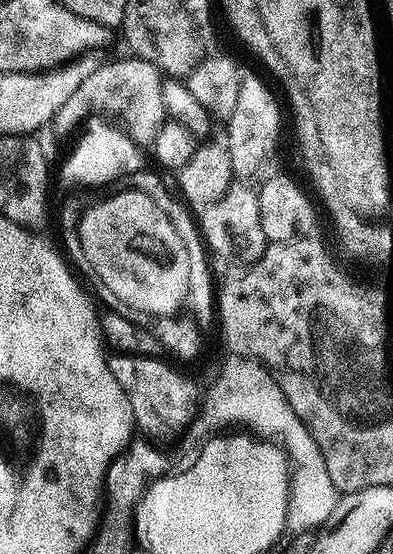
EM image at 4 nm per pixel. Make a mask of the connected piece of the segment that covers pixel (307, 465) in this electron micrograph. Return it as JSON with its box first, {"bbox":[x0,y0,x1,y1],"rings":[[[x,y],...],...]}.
{"bbox":[192,355,340,535],"rings":[[[234,355],[229,359],[231,361],[219,371],[214,386],[207,393],[205,390],[204,400],[192,422],[195,442],[201,443],[227,427],[241,427],[251,434],[274,442],[286,454],[290,467],[286,529],[297,535],[325,526],[340,494],[332,483],[332,475],[328,475],[321,447],[261,361],[247,359],[242,355]]]}

